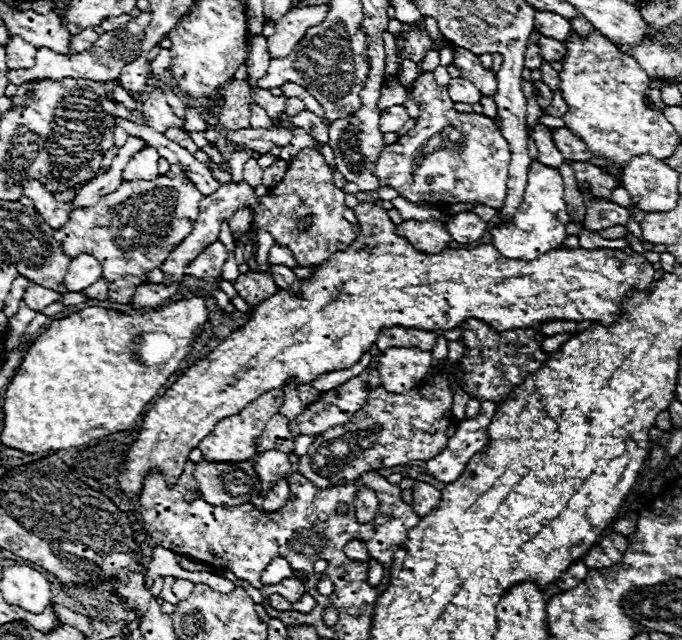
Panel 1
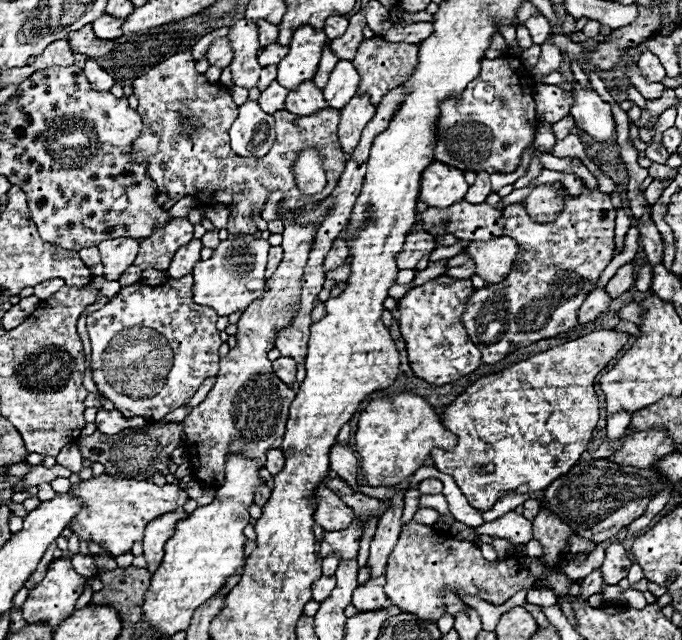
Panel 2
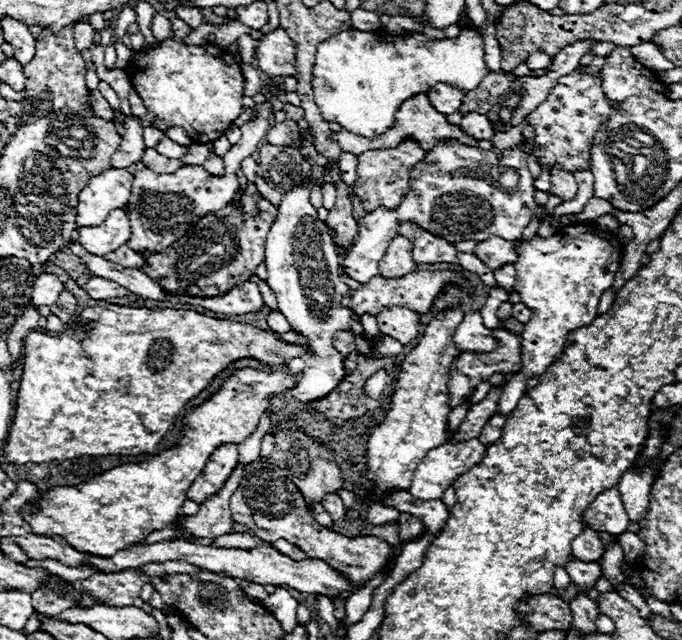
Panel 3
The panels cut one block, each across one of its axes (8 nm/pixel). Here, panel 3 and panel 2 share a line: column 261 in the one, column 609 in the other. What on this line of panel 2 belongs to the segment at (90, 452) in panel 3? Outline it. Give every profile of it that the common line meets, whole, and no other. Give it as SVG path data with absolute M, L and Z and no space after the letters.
M594 330L578 340L554 346L540 354L530 356L502 372L484 376L468 386L452 404L444 408L442 424L454 432L460 442L454 450L432 450L432 460L436 468L450 474L462 494L468 498L470 506L478 510L490 510L494 502L522 484L530 482L530 492L546 490L558 474L566 474L574 466L592 438L598 422L598 398L594 392L594 378L626 344L628 334L618 330Z

